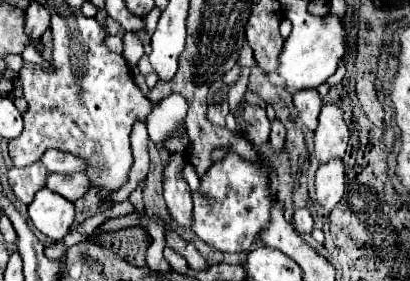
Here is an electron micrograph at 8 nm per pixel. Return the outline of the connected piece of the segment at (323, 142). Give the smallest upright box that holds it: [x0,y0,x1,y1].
[313,104,349,164]

